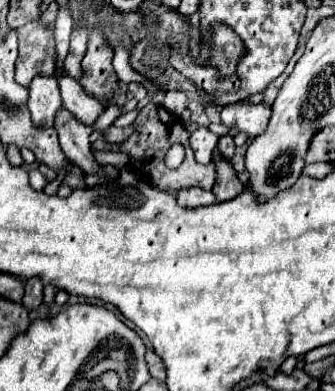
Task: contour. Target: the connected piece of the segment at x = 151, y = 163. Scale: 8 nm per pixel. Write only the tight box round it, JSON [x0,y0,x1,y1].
[92,104,216,192]

